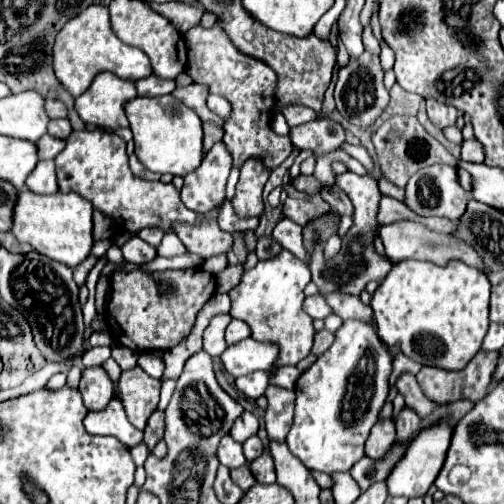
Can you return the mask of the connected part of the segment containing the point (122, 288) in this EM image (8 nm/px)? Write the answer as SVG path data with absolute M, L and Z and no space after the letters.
M198 268L166 270L156 274L138 270L118 272L112 276L110 284L110 302L106 308L108 328L116 342L134 352L168 350L176 346L190 332L196 314L216 290L214 276L208 276Z

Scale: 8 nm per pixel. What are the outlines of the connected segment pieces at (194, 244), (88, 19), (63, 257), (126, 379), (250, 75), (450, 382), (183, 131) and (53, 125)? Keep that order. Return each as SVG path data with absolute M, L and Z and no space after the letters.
M202 220L194 226L180 224L180 228L176 228L176 234L184 242L188 252L198 254L204 260L208 260L210 256L228 254L234 244L232 234L220 230L216 220Z
M100 4L88 6L84 12L74 16L64 24L64 28L56 34L54 46L52 46L52 62L54 62L54 72L64 90L68 90L74 98L80 96L92 82L92 78L98 72L112 72L124 80L140 80L152 74L150 70L150 60L148 56L118 40L118 36L110 28L108 20L108 8Z
M20 190L14 206L12 230L18 242L30 244L36 252L76 268L84 262L92 248L92 204L76 192L56 192L56 194L36 194L30 190Z
M137 365L122 372L118 390L122 394L122 404L128 420L138 430L144 430L146 420L158 406L160 380L152 378Z
M218 24L212 28L192 28L184 34L188 46L188 74L192 82L206 84L210 94L220 94L232 104L232 114L224 122L224 144L228 146L234 166L242 166L246 158L260 156L268 168L276 168L292 152L292 142L288 136L278 136L270 128L270 118L274 110L274 88L276 72L256 58L240 54L224 30Z
M480 350L464 370L448 372L434 366L424 366L416 374L416 378L426 398L436 404L446 404L460 398L478 402L490 390L492 368L496 368L496 356L498 352Z
M158 96L158 98L140 98L128 100L124 104L126 118L130 122L130 130L134 134L134 152L146 170L158 174L186 176L194 168L198 168L202 160L202 122L194 110L178 102L174 96Z
M66 118L50 120L50 124L48 124L48 132L50 132L52 136L56 136L56 138L66 140L66 138L68 138L68 134L72 132L72 126L70 126L70 122L68 122Z

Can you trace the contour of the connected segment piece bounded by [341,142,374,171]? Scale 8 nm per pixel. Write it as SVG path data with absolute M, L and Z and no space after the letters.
M344 142L341 145L341 149L345 150L350 156L356 158L361 164L368 170L371 171L373 169L373 160L367 150L362 145L351 145L347 142Z

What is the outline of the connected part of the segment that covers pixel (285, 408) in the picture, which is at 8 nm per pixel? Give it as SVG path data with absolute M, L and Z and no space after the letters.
M268 384L264 396L268 398L268 408L264 414L268 438L274 442L284 442L294 418L294 392Z

